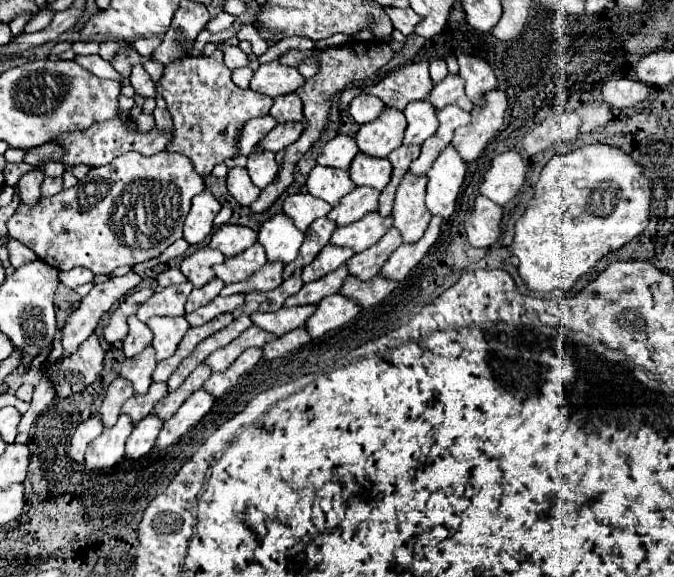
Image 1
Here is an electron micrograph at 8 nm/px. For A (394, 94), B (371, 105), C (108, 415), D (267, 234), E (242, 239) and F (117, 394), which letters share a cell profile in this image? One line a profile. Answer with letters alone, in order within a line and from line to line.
A
B
C F
D
E

